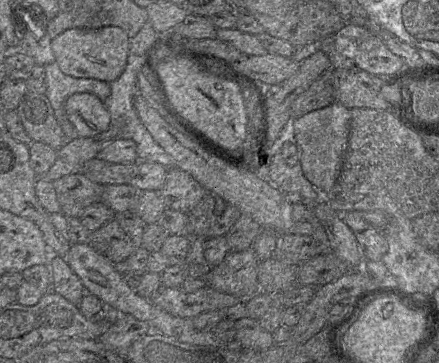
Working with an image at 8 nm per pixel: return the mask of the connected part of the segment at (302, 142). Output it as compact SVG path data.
M335 101L291 122L292 138L299 148L299 163L304 175L321 194L327 194L333 188L341 173L348 148L351 117L351 109Z

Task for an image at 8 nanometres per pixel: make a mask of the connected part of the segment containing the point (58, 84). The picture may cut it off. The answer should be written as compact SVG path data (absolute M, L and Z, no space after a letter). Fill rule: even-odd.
M57 62L44 65L46 70L45 82L48 97L59 124L65 133L65 142L79 137L74 126L65 113L66 100L75 93L93 93L104 101L111 93L110 82L91 79L75 78L62 72Z

